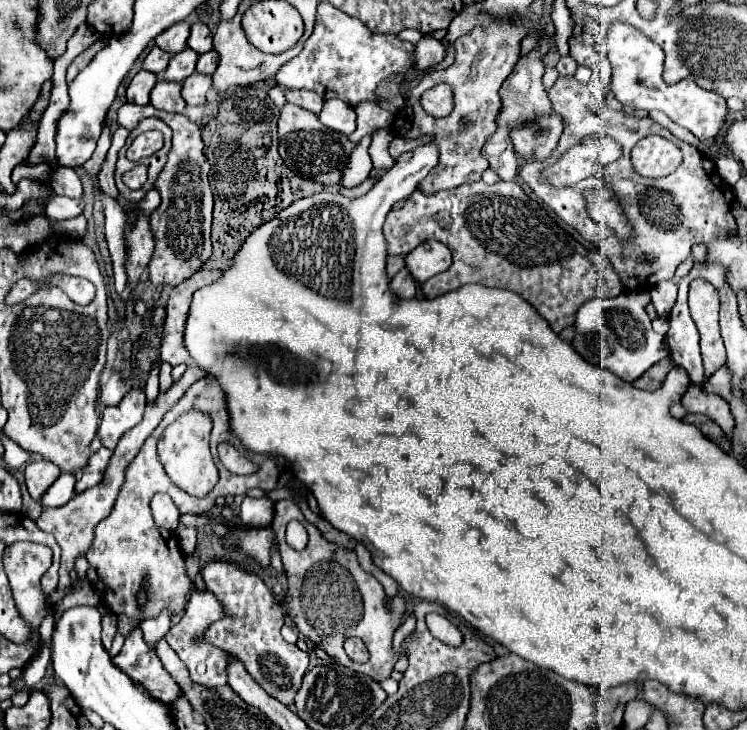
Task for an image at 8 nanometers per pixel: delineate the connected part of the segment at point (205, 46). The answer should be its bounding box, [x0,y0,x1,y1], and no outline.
[187,22,213,54]

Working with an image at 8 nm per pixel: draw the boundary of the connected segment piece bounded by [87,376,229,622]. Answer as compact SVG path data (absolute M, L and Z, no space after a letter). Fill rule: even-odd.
M207 376L199 382L195 382L185 396L167 412L167 416L161 420L153 434L145 440L141 446L139 454L129 462L125 470L125 482L119 490L119 496L115 500L115 506L111 514L101 520L95 526L95 538L91 548L87 550L87 560L89 560L89 570L87 570L87 580L95 584L97 592L101 594L101 600L105 608L109 608L113 614L125 614L131 620L147 620L147 618L157 618L163 610L169 610L171 616L177 616L185 610L185 596L191 588L191 578L187 574L185 558L183 552L177 544L175 532L161 530L155 526L150 508L153 494L166 492L171 497L175 497L176 506L182 514L205 514L215 506L215 494L207 498L197 498L187 496L179 488L175 488L169 480L167 474L163 472L163 466L159 464L157 456L157 440L171 422L175 422L181 412L187 412L191 408L201 408L201 412L207 412L213 416L213 428L229 428L229 410L227 410L227 398L221 388L221 384ZM145 586L147 594L147 604L139 606L137 604L137 592Z

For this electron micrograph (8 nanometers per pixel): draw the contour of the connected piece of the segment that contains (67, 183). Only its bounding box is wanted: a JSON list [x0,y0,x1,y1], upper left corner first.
[51,168,83,198]

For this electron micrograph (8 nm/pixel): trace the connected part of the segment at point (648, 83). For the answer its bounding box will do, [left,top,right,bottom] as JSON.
[605,20,729,142]

